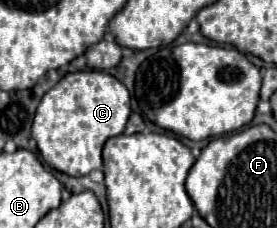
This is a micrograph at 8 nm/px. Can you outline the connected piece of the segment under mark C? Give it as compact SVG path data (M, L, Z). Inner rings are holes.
M75 71L67 73L43 95L33 119L31 135L49 167L81 177L103 167L101 149L109 137L123 133L129 115L129 91L121 81L103 71Z

